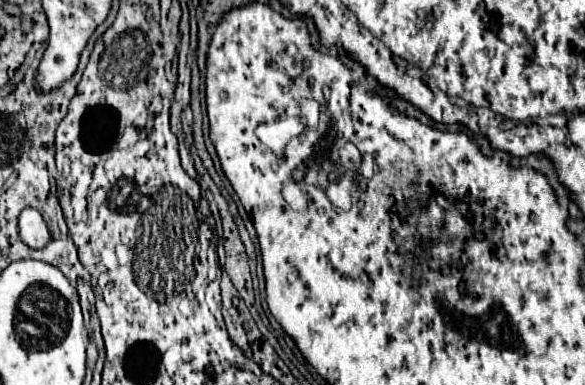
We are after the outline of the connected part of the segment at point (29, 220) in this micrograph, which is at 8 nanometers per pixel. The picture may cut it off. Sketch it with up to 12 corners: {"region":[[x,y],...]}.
{"region":[[25,208],[19,236],[31,248],[49,242],[49,228],[39,210]]}

